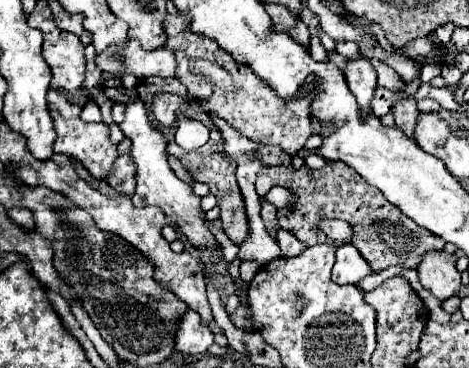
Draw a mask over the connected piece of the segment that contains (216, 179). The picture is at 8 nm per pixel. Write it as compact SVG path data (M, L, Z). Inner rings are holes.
M199 111L199 121L203 121L209 131L211 131L211 137L209 141L199 147L197 151L189 151L189 153L181 153L179 155L179 161L183 163L183 167L189 171L189 175L195 179L195 181L201 181L201 183L207 183L211 193L217 197L217 205L221 209L219 213L219 221L221 221L221 229L225 231L225 235L235 243L235 245L241 245L241 241L245 241L245 237L249 235L249 219L245 215L245 205L243 205L243 197L241 197L241 191L239 191L239 185L237 185L237 179L235 179L235 163L231 157L225 157L227 153L223 151L223 137L219 133L217 127L211 125L211 119L207 113Z

